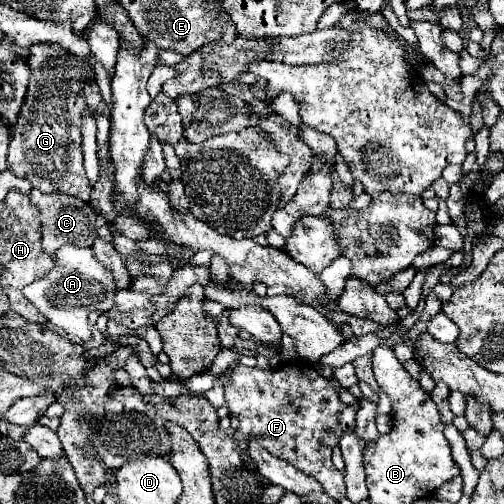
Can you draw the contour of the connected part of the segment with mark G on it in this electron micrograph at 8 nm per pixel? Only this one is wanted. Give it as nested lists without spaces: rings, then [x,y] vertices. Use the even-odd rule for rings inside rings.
[[[57,44],[31,46],[29,68],[29,96],[21,108],[17,128],[11,132],[7,166],[15,176],[27,178],[31,186],[41,192],[63,192],[89,202],[93,188],[83,168],[79,128],[87,108],[83,100],[85,74],[89,74],[91,68]]]

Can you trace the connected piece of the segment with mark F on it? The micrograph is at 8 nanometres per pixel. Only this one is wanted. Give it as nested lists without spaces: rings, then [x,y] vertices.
[[[285,364],[279,370],[260,370],[259,368],[247,368],[247,366],[235,366],[227,384],[225,384],[225,404],[229,412],[239,420],[239,428],[235,430],[235,438],[241,454],[248,460],[248,438],[257,440],[265,450],[269,450],[273,456],[289,462],[291,466],[299,468],[303,474],[315,478],[327,496],[341,500],[345,496],[345,482],[343,474],[333,466],[331,452],[339,444],[341,436],[355,428],[355,414],[357,404],[347,406],[339,400],[337,390],[317,374],[313,366],[299,366],[299,364]]]

